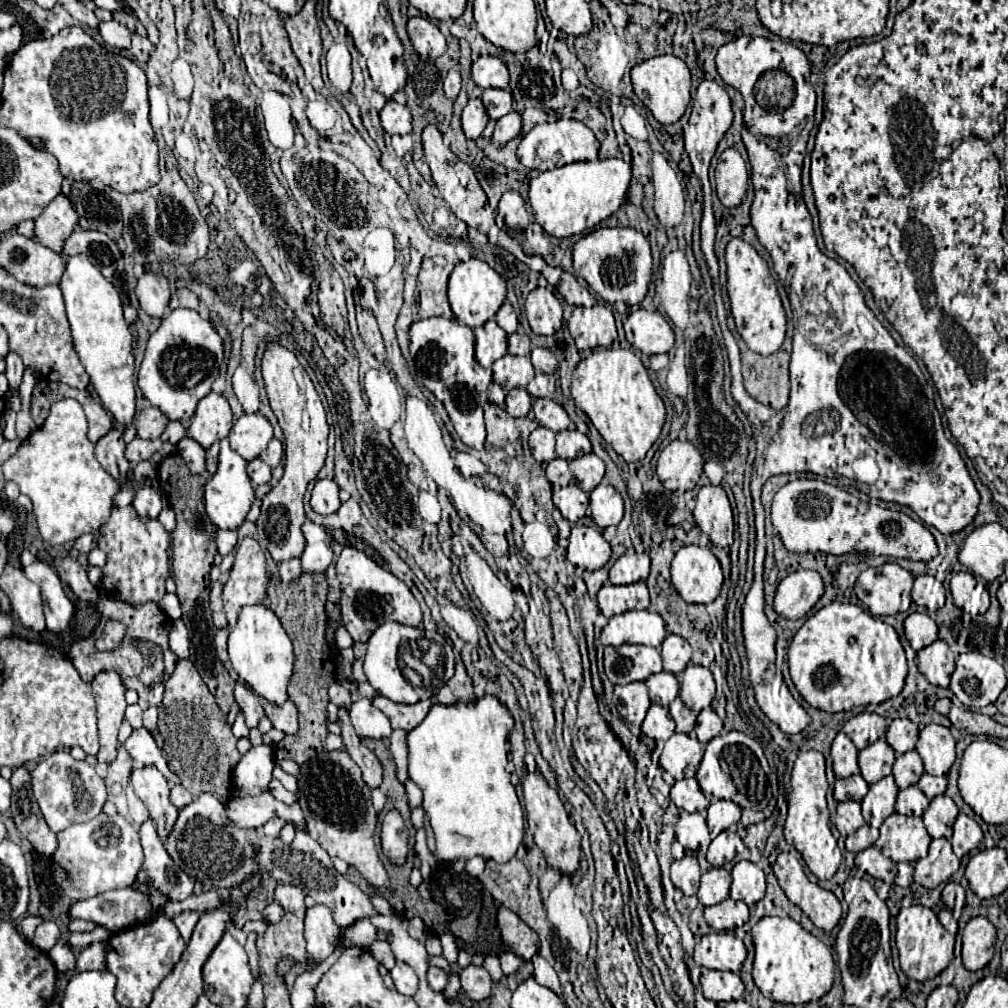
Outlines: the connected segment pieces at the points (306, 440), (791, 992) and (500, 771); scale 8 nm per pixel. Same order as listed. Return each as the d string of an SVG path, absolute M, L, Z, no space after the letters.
M270 343L266 347L262 359L262 375L268 393L270 407L284 431L284 445L286 445L286 465L284 477L280 483L262 499L262 513L256 521L258 525L258 541L264 549L270 551L276 563L300 557L306 543L302 535L302 523L306 521L304 515L304 493L308 483L318 475L324 465L326 449L328 449L328 423L322 401L304 371L298 363L296 355L278 343Z
M762 917L752 927L756 947L754 983L764 997L778 1003L808 1003L826 995L834 979L834 959L830 949L790 917Z
M484 695L472 703L434 703L426 719L408 731L408 775L424 795L422 807L436 835L436 859L454 861L458 857L472 859L474 855L480 855L484 859L506 863L516 855L524 837L524 813L516 789L510 783L510 773L506 771L506 743L512 727L514 719L508 713L508 707L504 707L504 703L500 703L494 695Z

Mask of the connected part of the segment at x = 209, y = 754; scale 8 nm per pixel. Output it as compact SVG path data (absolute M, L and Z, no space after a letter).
M190 659L178 661L174 673L166 681L158 731L164 739L164 751L170 757L170 765L182 785L194 797L212 793L226 803L232 791L232 767L240 761L240 753L232 729L224 723L224 713Z

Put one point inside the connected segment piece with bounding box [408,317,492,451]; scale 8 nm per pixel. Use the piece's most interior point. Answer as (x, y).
(443, 350)

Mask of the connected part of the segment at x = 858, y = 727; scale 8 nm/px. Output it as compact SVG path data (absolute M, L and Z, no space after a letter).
M860 713L844 723L842 731L852 739L852 743L858 749L864 749L866 745L878 741L887 730L887 723L884 717L878 713Z

